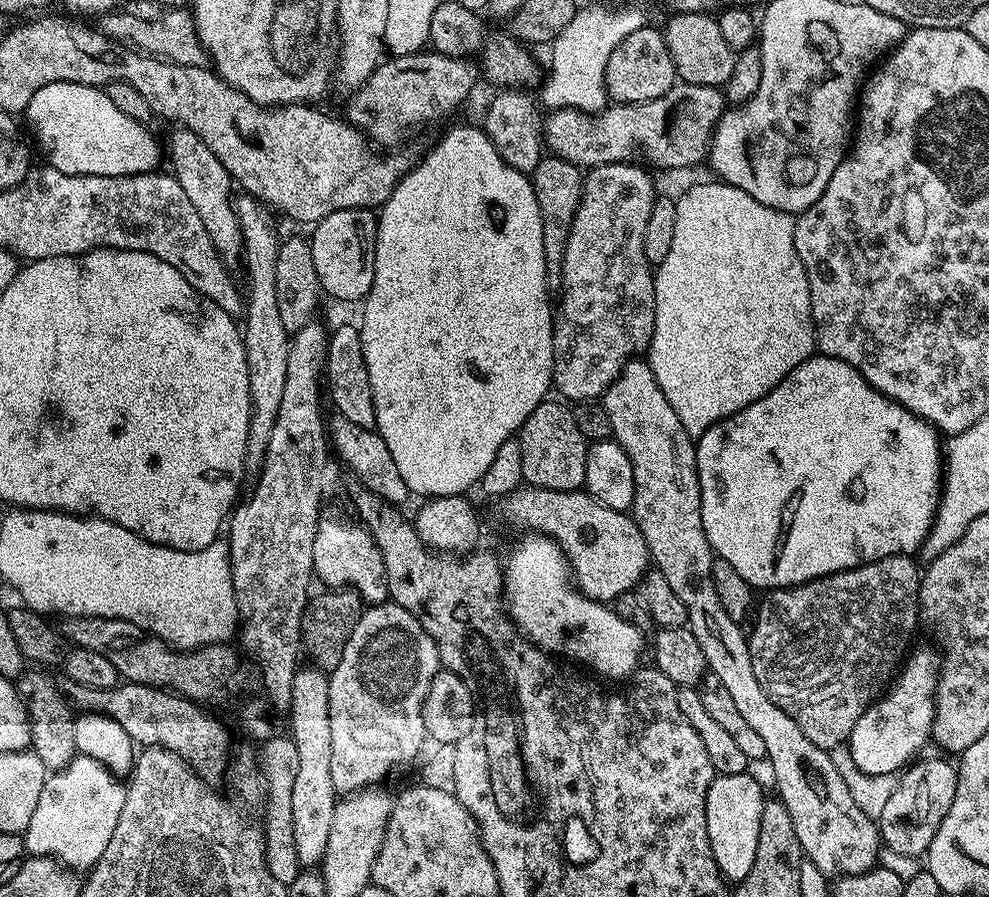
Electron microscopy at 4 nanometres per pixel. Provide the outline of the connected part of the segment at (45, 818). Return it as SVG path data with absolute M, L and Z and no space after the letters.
M78 754L63 772L51 773L42 786L42 798L38 798L38 806L34 806L34 818L30 818L30 826L22 834L24 847L31 855L50 856L73 870L91 869L98 858L102 858L102 850L106 850L110 834L114 834L114 826L118 826L122 802L126 802L125 781L94 758Z

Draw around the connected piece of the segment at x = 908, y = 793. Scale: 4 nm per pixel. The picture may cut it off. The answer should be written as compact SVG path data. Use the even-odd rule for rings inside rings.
M917 759L896 780L896 788L878 818L883 847L917 858L923 857L930 842L934 842L934 834L938 834L938 826L942 826L942 818L946 818L946 810L950 810L950 802L954 802L956 789L956 768L953 765L944 760L924 759Z

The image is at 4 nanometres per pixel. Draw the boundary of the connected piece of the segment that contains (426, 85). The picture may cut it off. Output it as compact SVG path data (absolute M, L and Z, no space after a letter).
M435 50L393 55L380 63L370 78L351 93L346 119L373 145L392 150L411 128L420 128L450 115L471 94L476 76L478 80L477 65L468 58L444 56Z

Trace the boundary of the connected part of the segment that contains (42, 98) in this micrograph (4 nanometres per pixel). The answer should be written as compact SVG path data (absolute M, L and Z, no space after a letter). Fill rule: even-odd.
M50 82L30 98L26 117L32 123L32 132L40 139L47 167L71 176L133 176L139 172L154 172L161 167L162 144L156 141L151 127L134 122L122 114L105 94L103 87L78 82Z

